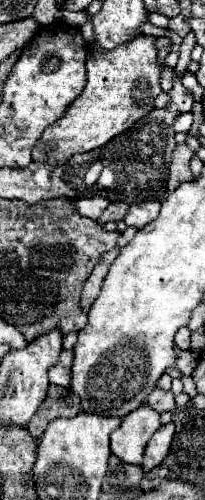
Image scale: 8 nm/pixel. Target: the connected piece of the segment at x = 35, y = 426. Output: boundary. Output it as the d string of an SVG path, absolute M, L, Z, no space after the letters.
M51 384L45 402L27 424L27 430L35 440L39 440L49 422L53 422L55 418L73 418L77 414L79 414L79 400L75 400L75 394L69 388Z

